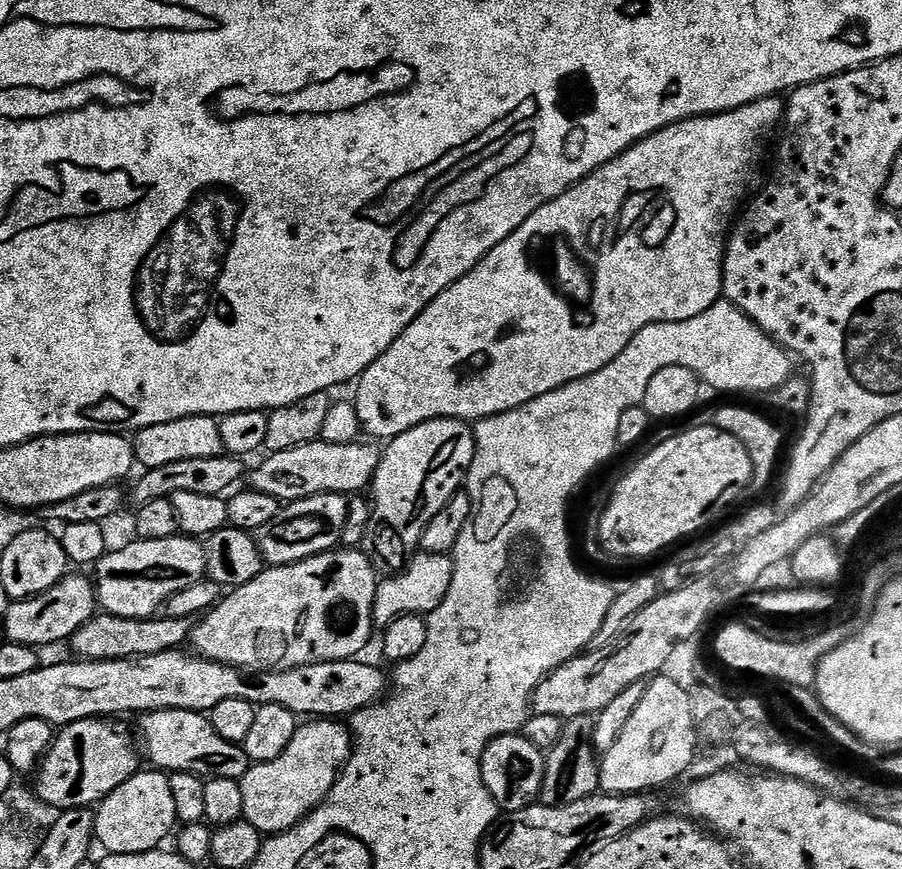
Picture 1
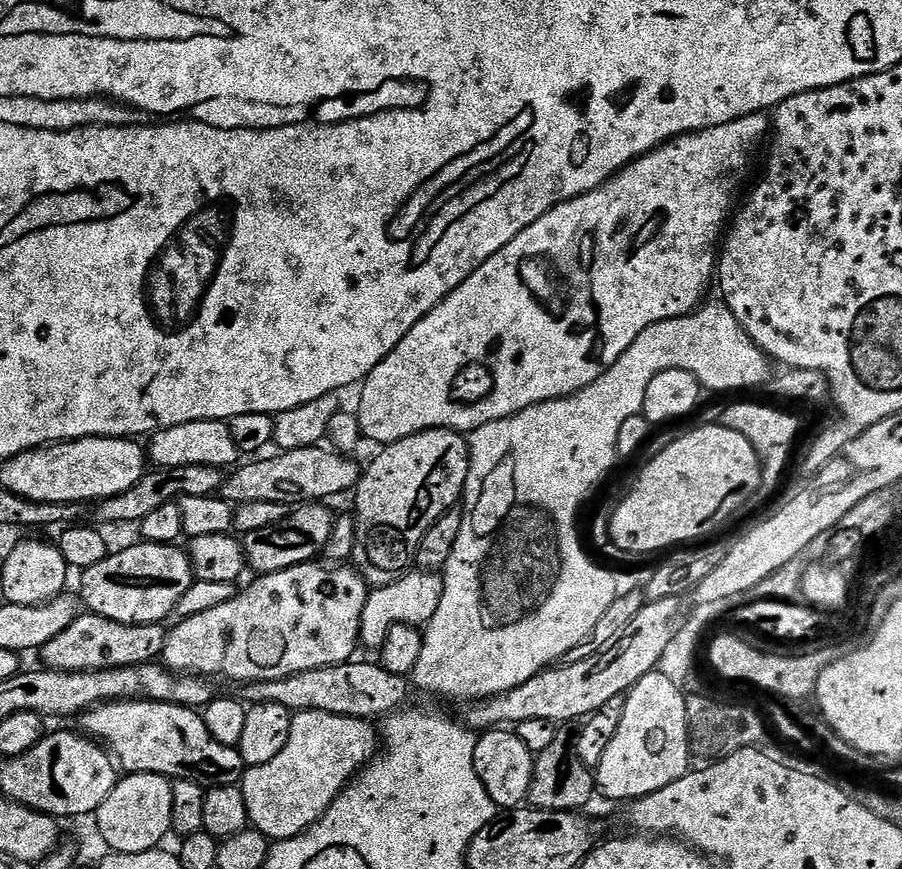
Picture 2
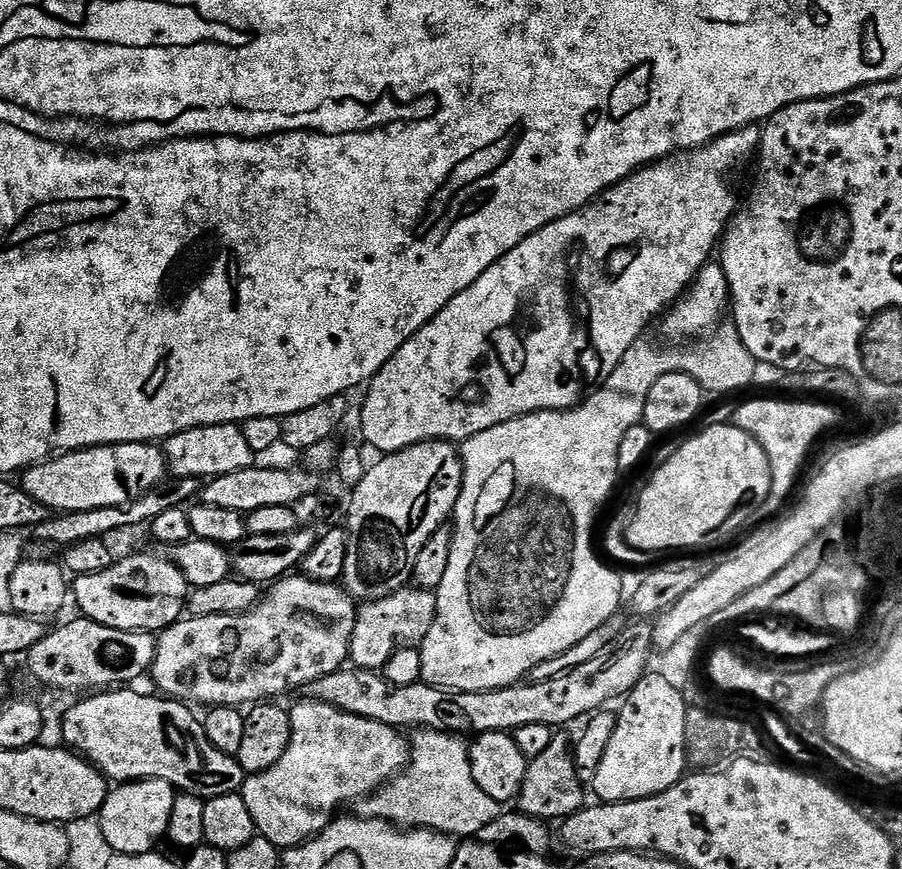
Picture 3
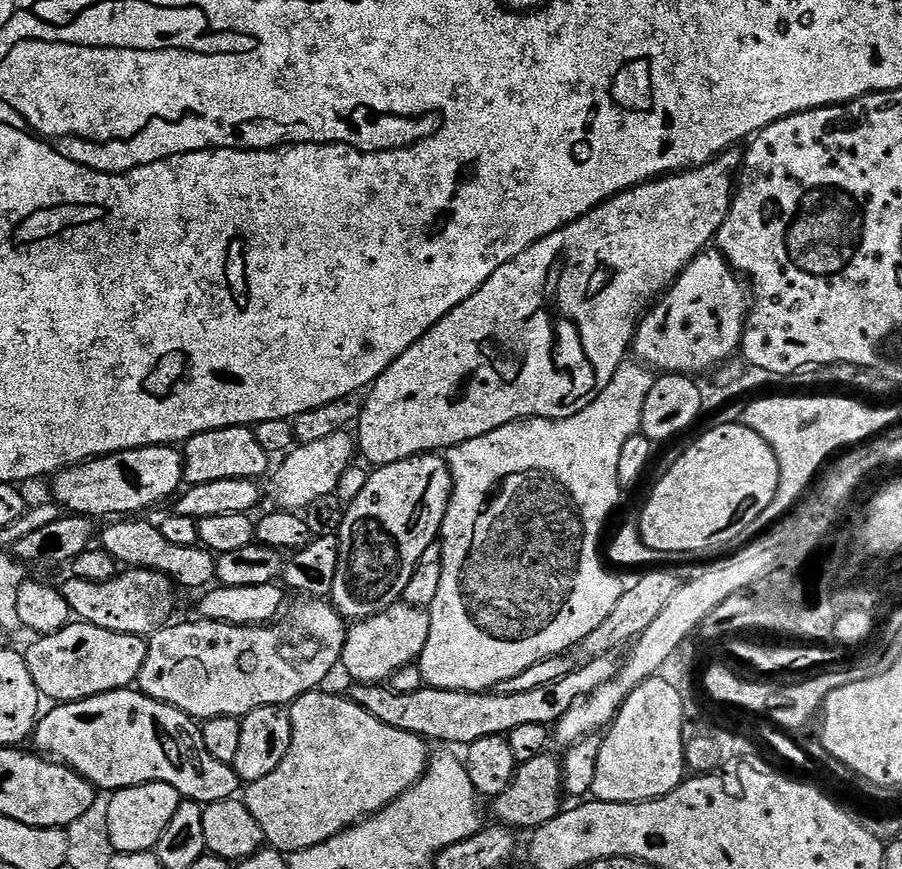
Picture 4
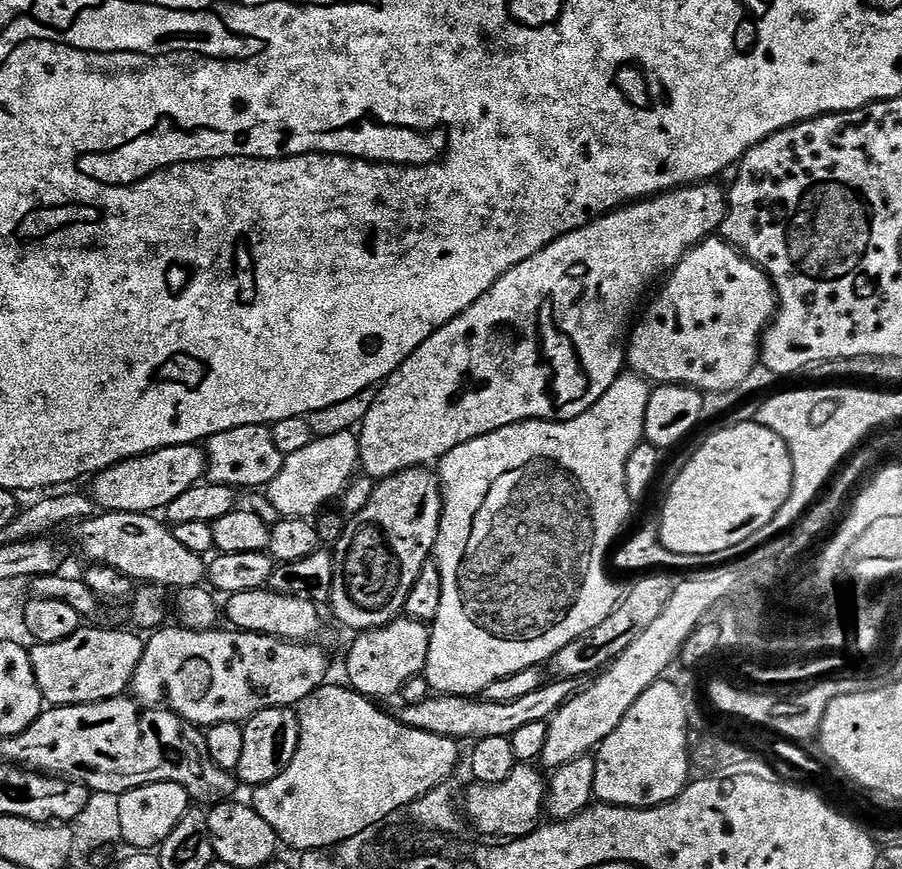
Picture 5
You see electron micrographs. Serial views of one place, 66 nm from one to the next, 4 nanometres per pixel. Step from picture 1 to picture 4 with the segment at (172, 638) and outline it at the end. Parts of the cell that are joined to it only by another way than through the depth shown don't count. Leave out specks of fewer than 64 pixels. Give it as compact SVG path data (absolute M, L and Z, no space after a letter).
M69 622L62 630L33 640L36 641L32 649L24 652L24 660L30 666L30 678L34 678L41 697L49 696L52 702L85 700L135 685L148 653L145 637L118 634L83 622Z

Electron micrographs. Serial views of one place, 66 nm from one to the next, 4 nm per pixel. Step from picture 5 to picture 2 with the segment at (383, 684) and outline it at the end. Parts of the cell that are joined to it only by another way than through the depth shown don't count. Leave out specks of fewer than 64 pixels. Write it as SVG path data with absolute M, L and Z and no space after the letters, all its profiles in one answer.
M409 570L393 584L381 588L373 587L366 598L366 607L362 609L360 644L363 647L379 650L386 642L386 636L394 626L408 624L419 629L434 618L438 602L442 602L444 577L432 570Z

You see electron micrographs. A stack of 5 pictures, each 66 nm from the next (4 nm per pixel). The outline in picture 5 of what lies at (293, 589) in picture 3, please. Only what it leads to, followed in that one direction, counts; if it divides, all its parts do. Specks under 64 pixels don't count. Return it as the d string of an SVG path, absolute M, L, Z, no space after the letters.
M161 627L149 635L152 637L147 637L144 653L132 678L131 691L141 704L149 708L167 708L204 730L218 722L244 724L262 710L292 708L329 679L327 654L310 642L279 640L239 630L218 632L168 627Z

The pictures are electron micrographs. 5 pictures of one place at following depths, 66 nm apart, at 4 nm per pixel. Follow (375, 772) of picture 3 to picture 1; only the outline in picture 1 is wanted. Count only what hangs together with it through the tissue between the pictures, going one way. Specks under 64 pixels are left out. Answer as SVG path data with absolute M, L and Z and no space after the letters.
M312 718L297 727L294 738L278 758L270 762L252 764L247 774L239 780L242 786L243 819L254 825L261 834L275 834L290 830L300 820L305 820L330 794L340 769L352 752L352 733L343 723L332 718Z

